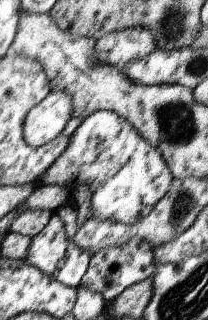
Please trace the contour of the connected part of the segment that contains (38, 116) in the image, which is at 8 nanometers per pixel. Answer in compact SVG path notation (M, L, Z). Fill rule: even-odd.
M52 90L27 114L23 126L26 144L37 149L57 139L73 117L72 101L68 93Z

